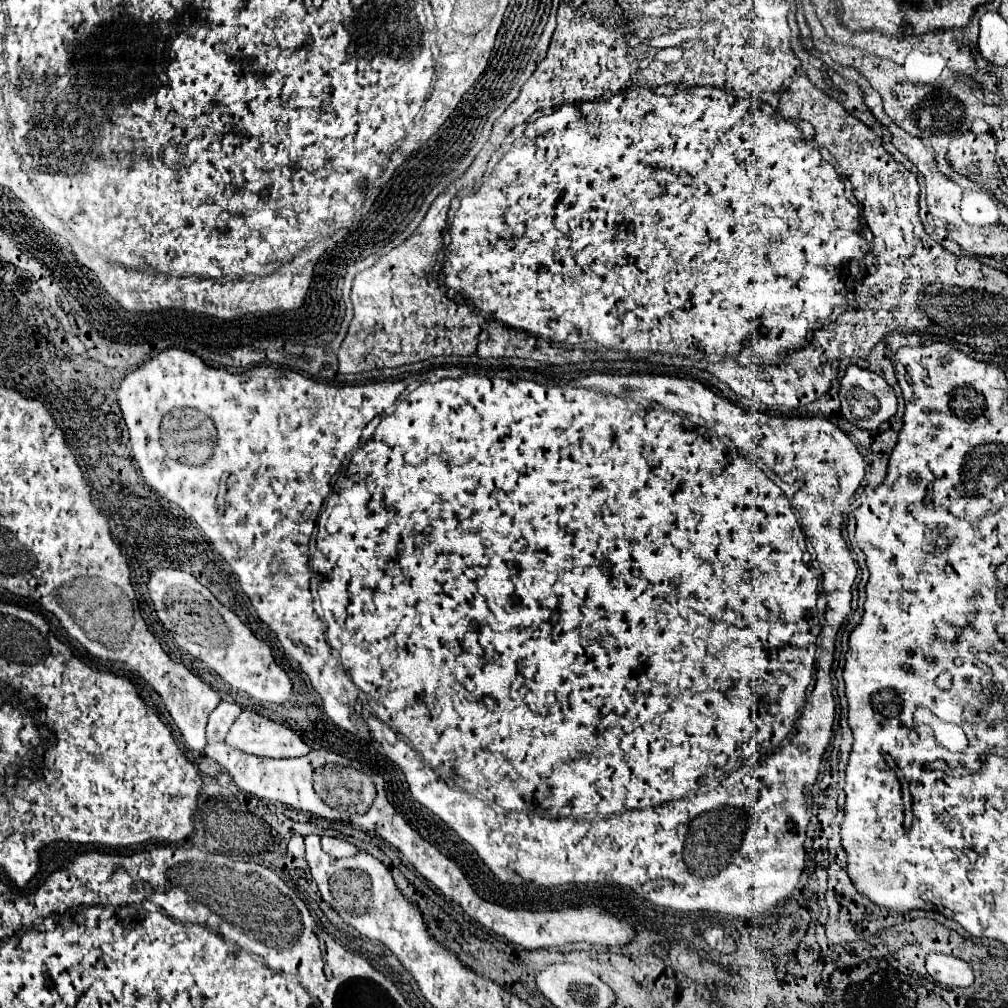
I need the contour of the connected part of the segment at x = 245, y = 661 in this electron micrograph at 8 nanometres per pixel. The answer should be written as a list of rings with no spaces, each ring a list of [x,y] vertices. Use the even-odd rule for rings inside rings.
[[[155,568],[149,576],[147,588],[159,620],[165,624],[165,630],[171,632],[175,642],[193,658],[201,660],[209,670],[227,680],[235,690],[247,692],[257,700],[277,704],[291,696],[291,680],[285,670],[275,664],[271,648],[257,640],[239,616],[225,608],[203,584],[195,580],[193,574],[171,568]],[[167,622],[177,622],[179,626],[167,626]]]

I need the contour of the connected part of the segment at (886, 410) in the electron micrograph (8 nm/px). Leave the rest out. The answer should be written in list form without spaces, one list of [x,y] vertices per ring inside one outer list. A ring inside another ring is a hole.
[[[857,366],[847,368],[841,380],[839,398],[841,398],[841,414],[845,416],[845,420],[863,430],[877,430],[883,422],[887,422],[897,412],[897,398],[891,386],[879,374],[861,370]]]

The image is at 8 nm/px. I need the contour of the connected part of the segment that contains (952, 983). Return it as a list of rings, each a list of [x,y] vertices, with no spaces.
[[[929,954],[925,968],[945,988],[967,988],[973,984],[973,972],[969,964],[959,958],[945,954]]]

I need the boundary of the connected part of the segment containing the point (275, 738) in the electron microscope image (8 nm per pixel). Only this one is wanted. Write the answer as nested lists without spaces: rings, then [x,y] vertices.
[[[243,710],[239,714],[225,742],[237,750],[265,758],[299,758],[311,752],[311,748],[293,730],[251,710]]]

